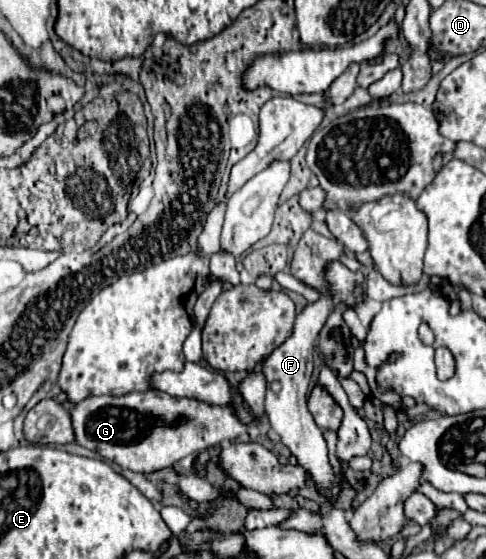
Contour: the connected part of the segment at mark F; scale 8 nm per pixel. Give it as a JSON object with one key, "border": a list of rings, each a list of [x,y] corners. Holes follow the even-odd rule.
{"border":[[[334,260],[334,262],[328,262],[324,268],[324,282],[326,282],[326,290],[320,292],[320,298],[316,302],[306,304],[302,308],[302,312],[296,314],[292,334],[278,348],[274,348],[274,352],[264,360],[264,376],[268,382],[266,416],[270,418],[272,430],[276,432],[280,442],[284,446],[288,446],[290,452],[298,458],[298,462],[308,470],[308,474],[316,482],[318,490],[328,498],[332,480],[334,480],[332,466],[328,462],[328,448],[326,448],[322,430],[316,426],[312,414],[306,408],[308,386],[310,386],[310,376],[312,376],[312,350],[314,350],[314,342],[316,342],[322,326],[326,324],[326,318],[330,316],[330,312],[344,300],[352,298],[356,284],[362,282],[362,272],[348,270],[342,262]],[[274,384],[278,384],[276,390],[272,388]]]}

